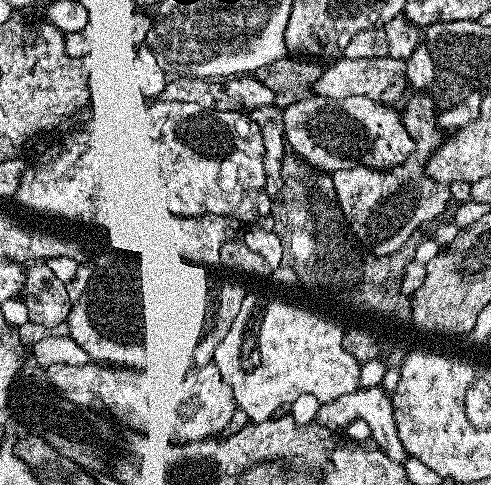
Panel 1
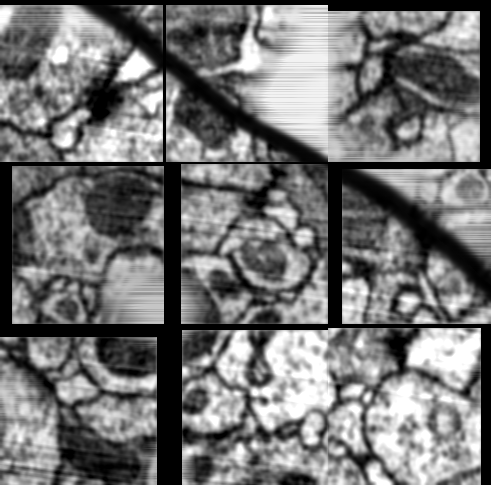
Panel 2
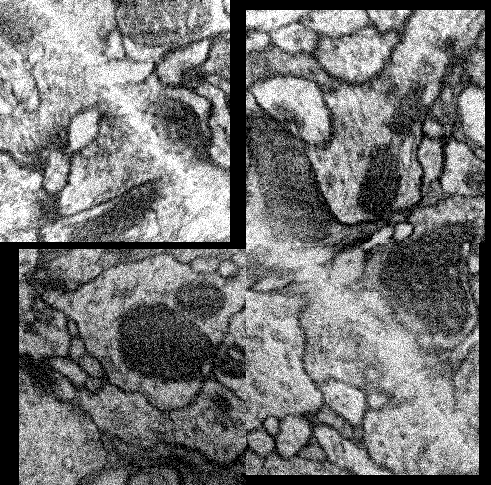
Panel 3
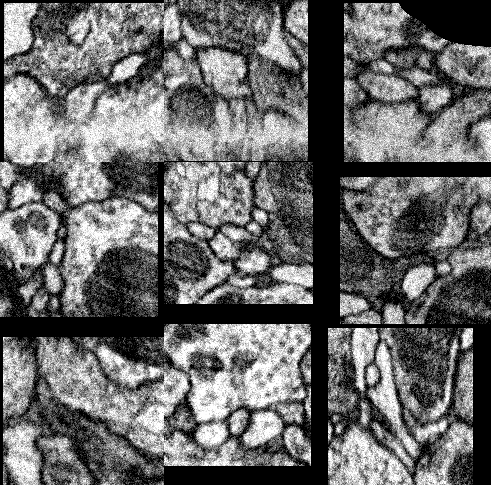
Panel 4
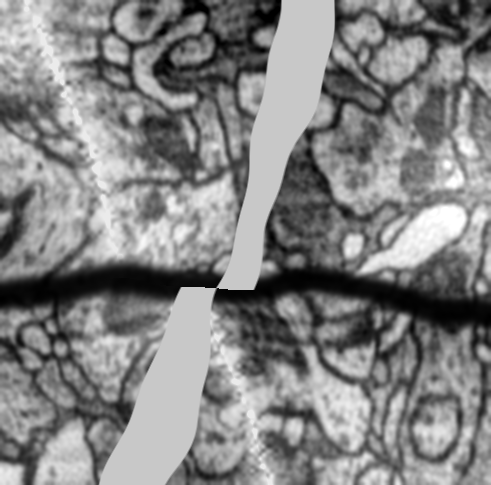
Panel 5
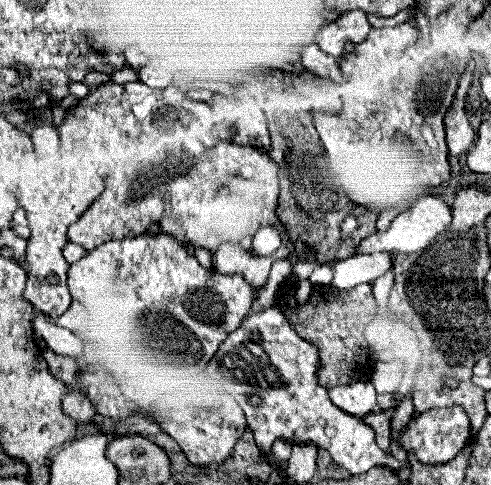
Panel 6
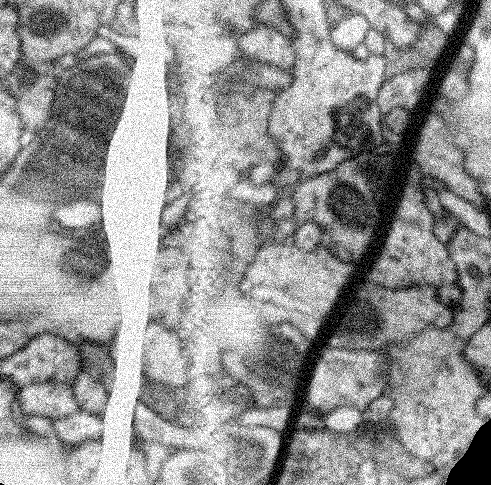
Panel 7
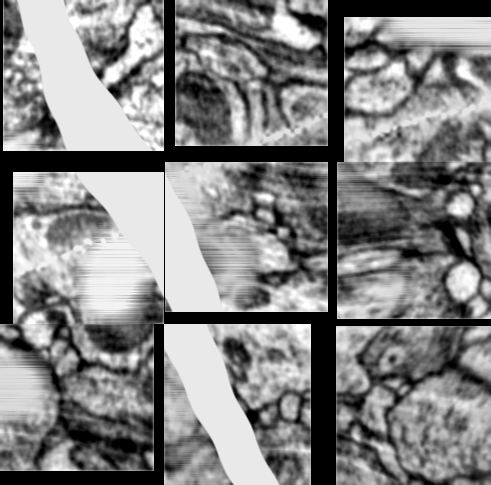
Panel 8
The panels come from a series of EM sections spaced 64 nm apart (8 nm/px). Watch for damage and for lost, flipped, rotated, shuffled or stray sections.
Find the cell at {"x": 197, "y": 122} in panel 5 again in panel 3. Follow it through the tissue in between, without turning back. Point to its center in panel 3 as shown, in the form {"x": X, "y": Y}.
{"x": 223, "y": 148}

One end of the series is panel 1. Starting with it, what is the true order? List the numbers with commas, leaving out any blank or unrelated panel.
1, 2, 8, 4, 3, 7, 6, 5

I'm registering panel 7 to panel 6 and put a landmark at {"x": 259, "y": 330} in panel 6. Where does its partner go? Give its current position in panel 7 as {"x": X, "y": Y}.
{"x": 313, "y": 155}

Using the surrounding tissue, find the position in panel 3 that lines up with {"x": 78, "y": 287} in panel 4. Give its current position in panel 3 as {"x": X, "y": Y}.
{"x": 114, "y": 361}

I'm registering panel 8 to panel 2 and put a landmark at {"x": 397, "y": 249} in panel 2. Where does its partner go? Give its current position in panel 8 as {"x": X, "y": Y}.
{"x": 437, "y": 237}

